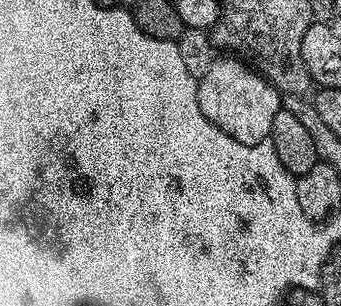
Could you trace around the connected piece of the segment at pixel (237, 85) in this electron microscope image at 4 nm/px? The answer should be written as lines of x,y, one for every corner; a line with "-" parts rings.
215,60
213,67
198,78
201,111
209,123
237,139
237,143
262,145
270,138
273,117
281,108
281,94
263,74
255,72
242,60
227,60
231,61

